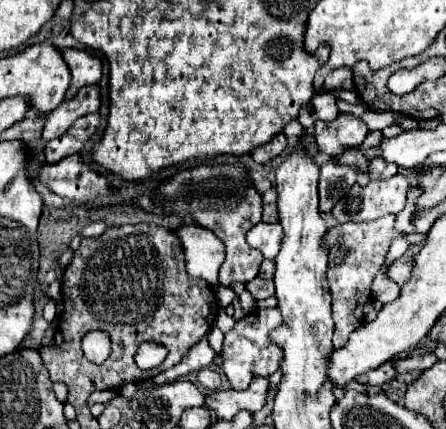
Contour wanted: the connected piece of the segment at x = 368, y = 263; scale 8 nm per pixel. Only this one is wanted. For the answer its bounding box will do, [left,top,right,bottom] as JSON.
[323,214,405,350]

